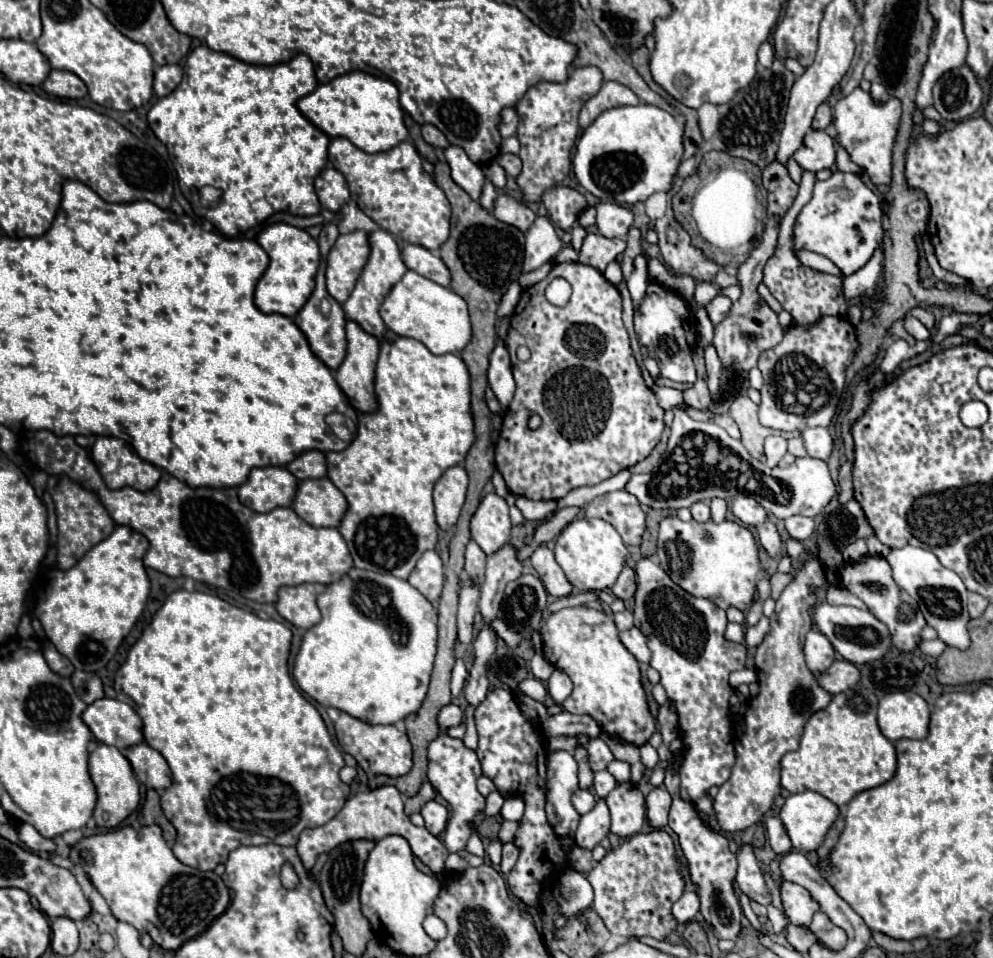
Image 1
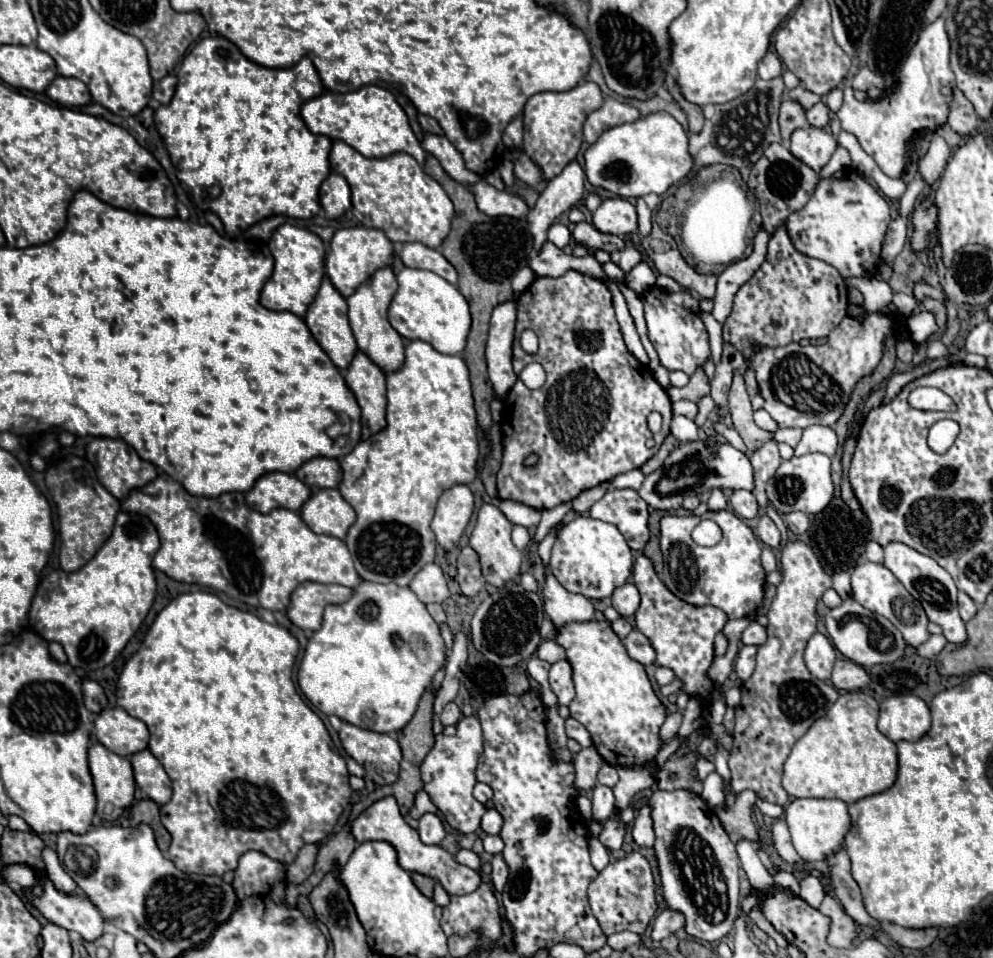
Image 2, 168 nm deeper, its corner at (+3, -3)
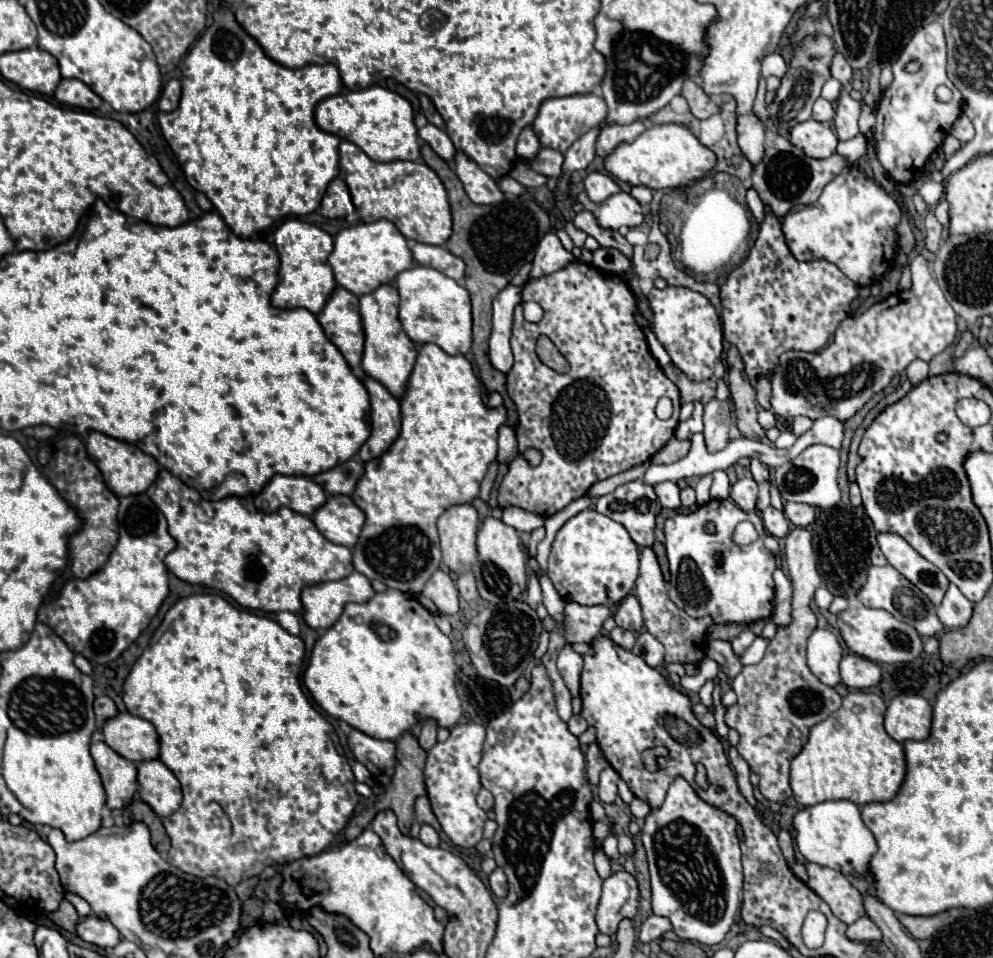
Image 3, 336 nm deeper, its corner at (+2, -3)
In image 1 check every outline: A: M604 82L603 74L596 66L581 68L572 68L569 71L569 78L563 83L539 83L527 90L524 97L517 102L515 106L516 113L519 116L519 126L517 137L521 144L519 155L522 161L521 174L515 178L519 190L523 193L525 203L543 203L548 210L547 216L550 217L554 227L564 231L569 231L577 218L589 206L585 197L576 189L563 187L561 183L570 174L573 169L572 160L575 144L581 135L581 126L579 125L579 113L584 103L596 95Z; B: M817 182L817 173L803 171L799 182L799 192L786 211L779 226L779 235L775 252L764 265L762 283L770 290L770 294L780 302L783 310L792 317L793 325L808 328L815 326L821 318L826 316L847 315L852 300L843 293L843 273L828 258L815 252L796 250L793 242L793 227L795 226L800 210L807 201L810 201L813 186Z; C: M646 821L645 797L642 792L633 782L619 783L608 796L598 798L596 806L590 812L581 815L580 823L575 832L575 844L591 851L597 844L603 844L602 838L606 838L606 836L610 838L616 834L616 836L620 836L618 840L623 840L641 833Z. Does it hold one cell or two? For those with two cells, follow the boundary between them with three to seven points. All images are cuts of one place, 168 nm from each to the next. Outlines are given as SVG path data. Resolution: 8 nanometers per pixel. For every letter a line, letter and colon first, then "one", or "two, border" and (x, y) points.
A: one
B: two, border (796, 250), (796, 257), (804, 265), (842, 279)
C: two, border (605, 798), (604, 800), (610, 814), (608, 829), (610, 835)

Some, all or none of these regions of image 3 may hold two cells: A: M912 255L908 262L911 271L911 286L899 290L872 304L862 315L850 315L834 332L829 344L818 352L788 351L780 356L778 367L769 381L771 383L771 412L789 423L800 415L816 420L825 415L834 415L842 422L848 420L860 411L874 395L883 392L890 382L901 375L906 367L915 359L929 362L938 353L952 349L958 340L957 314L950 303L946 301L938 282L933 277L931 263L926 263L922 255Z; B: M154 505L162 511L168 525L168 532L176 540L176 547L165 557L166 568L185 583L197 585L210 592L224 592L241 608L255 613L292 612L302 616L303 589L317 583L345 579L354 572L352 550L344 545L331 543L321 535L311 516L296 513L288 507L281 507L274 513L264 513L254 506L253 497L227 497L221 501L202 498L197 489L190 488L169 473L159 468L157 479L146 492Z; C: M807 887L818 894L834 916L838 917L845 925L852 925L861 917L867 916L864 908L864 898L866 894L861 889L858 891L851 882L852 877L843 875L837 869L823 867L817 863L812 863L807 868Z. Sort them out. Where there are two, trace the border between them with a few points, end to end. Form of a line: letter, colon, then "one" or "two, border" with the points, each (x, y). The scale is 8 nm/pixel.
A: one
B: one
C: one

